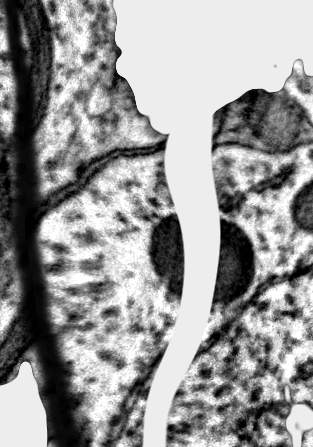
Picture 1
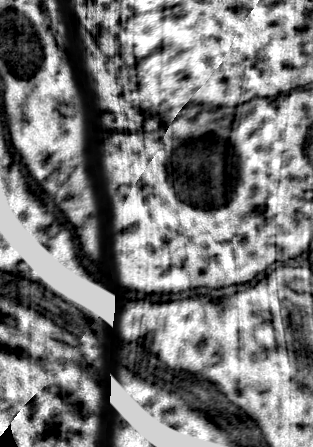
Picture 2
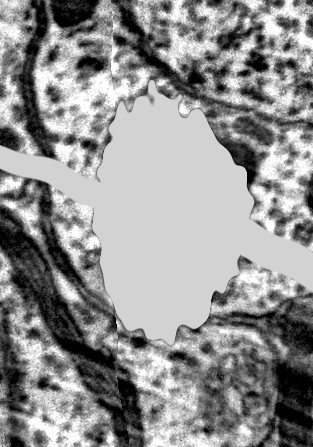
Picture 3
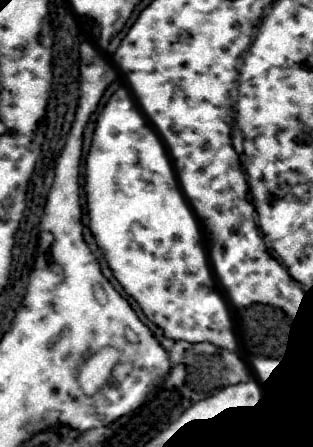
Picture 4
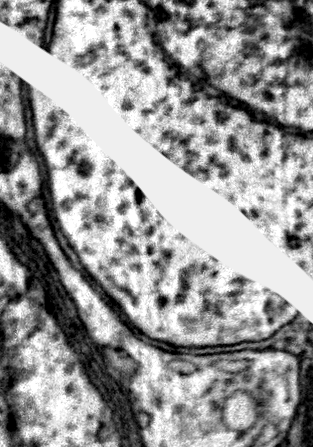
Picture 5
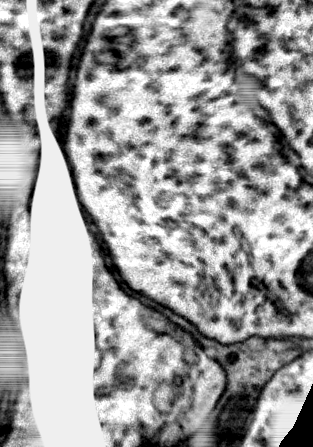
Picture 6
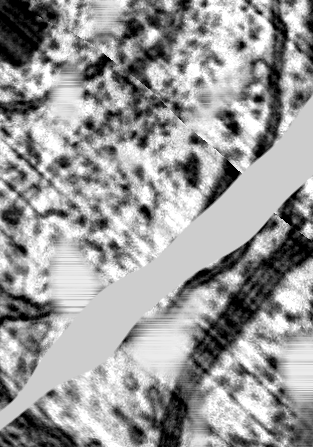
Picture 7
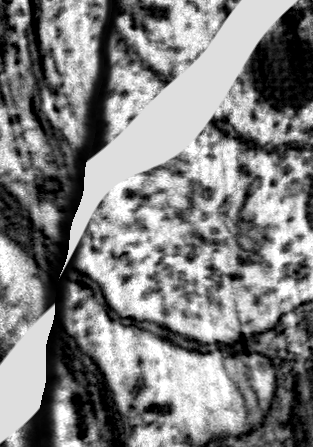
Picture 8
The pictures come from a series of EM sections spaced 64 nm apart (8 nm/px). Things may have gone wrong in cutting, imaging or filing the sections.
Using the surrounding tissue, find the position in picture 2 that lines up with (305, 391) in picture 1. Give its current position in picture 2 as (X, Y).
(190, 15)

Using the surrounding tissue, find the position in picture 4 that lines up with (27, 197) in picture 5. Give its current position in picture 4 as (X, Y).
(100, 69)

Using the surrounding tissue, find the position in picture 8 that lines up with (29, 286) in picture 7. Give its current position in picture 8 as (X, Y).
(238, 319)

